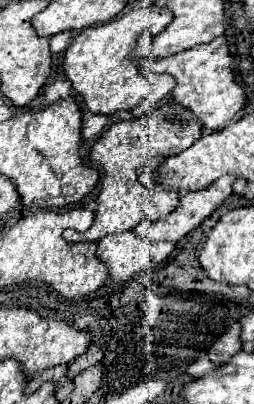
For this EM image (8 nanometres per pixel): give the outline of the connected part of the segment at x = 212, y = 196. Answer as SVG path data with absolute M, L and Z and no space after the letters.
M222 176L200 192L182 194L180 204L174 212L170 212L166 218L156 220L156 222L144 220L134 228L134 232L140 238L148 238L148 240L178 242L190 230L200 226L200 222L208 218L224 202L224 198L232 194L234 180L236 176Z

